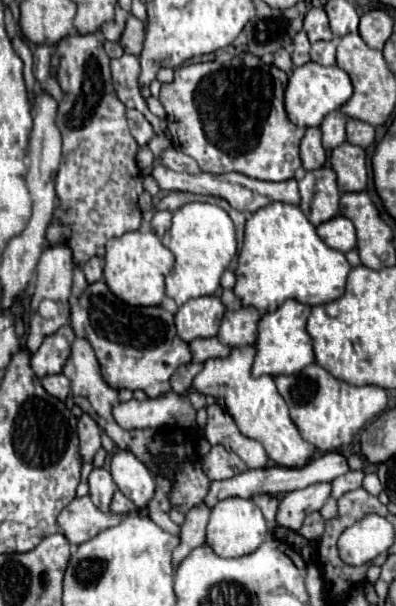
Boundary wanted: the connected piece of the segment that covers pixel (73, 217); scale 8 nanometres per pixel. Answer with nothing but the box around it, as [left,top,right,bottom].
[47,34,141,264]

